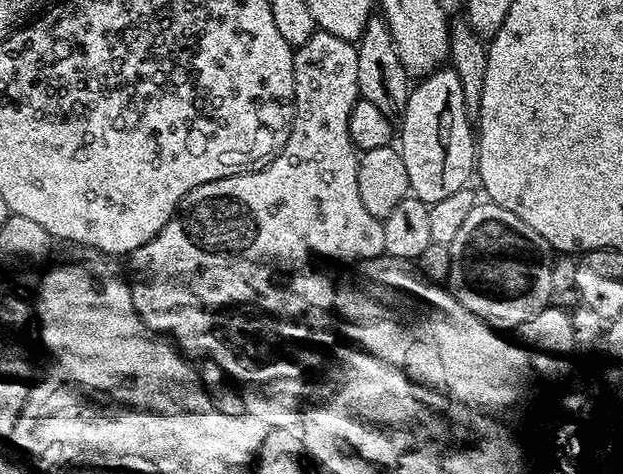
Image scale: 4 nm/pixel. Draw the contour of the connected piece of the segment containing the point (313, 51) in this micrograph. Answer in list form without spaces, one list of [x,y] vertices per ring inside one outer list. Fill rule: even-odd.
[[[318,29],[303,46],[294,50],[293,76],[295,77],[293,128],[285,136],[285,143],[281,146],[280,153],[274,155],[263,169],[248,171],[235,177],[223,177],[219,181],[211,181],[207,185],[199,185],[191,189],[191,193],[187,193],[187,197],[181,200],[181,205],[177,208],[177,214],[173,219],[167,221],[167,225],[163,225],[160,233],[151,237],[151,241],[147,241],[147,245],[139,245],[139,249],[135,249],[127,259],[130,269],[133,270],[131,301],[135,305],[135,313],[139,313],[139,317],[151,330],[172,340],[186,356],[201,355],[200,357],[216,361],[239,388],[243,397],[245,414],[254,423],[259,423],[266,429],[294,426],[303,407],[301,398],[305,395],[305,378],[308,377],[309,370],[320,361],[325,346],[332,341],[333,331],[335,335],[333,266],[336,263],[353,265],[358,261],[376,259],[385,255],[383,222],[376,219],[371,213],[367,213],[367,208],[359,197],[359,173],[357,172],[359,152],[349,132],[351,109],[359,98],[357,89],[359,57],[356,46],[350,40],[335,37],[331,33]]]

